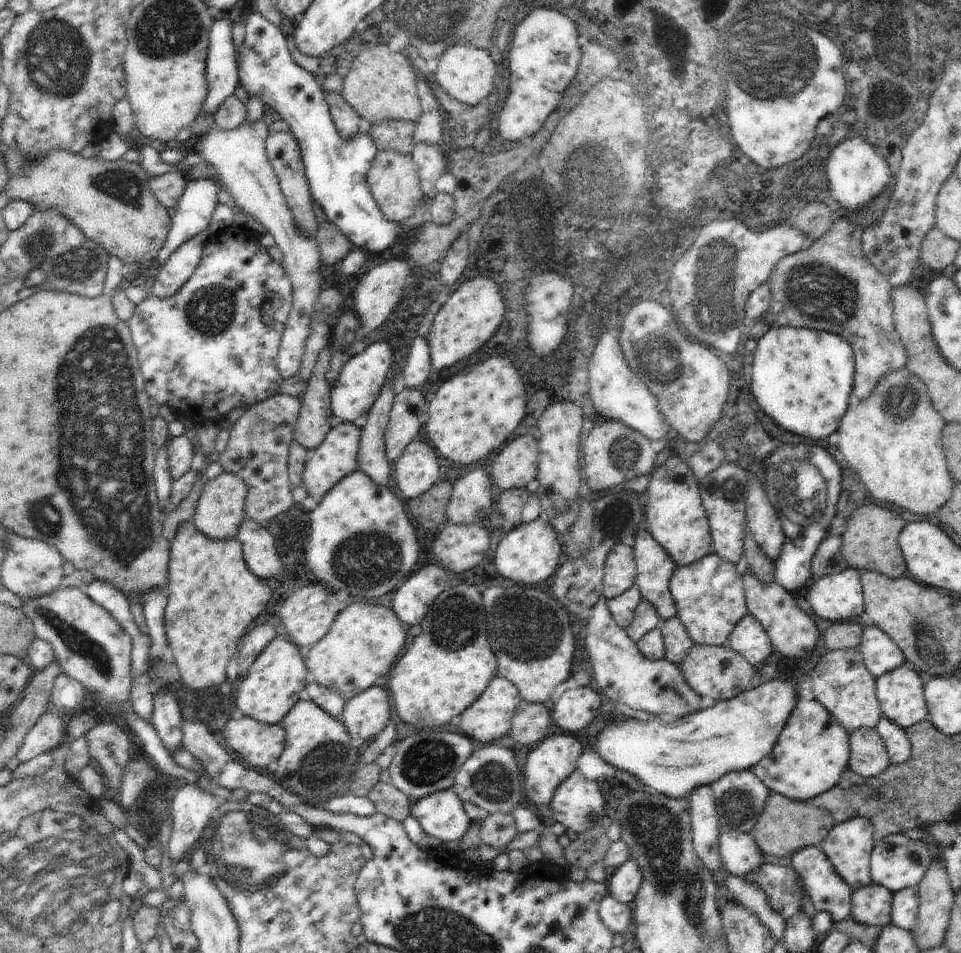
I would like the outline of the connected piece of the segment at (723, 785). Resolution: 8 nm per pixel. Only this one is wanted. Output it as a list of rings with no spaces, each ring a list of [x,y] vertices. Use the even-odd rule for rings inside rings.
[[[750,769],[725,774],[714,784],[711,784],[711,789],[716,798],[715,804],[722,832],[735,830],[736,832],[749,833],[759,821],[759,816],[772,793],[753,772],[750,772]]]

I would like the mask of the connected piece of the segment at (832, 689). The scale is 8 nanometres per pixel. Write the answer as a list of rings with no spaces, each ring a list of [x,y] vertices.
[[[837,649],[820,658],[812,672],[814,699],[834,717],[836,722],[852,734],[861,728],[873,729],[882,718],[880,703],[875,695],[875,676],[870,674],[863,656],[855,649]]]

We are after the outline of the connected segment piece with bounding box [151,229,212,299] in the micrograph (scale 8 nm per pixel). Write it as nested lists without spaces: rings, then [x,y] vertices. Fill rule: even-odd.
[[[204,229],[170,255],[170,258],[156,272],[151,294],[166,299],[177,293],[192,276],[198,266],[206,241],[212,237],[212,230]]]

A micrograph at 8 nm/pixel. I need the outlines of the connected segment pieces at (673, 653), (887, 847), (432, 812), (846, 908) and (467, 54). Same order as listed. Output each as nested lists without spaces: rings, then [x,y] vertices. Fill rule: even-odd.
[[[676,615],[661,624],[661,632],[664,638],[665,660],[680,664],[694,646],[686,628]]]
[[[892,833],[875,843],[871,852],[871,882],[889,888],[893,893],[908,887],[918,887],[925,872],[931,867],[934,858],[928,851],[927,840],[910,839],[904,833]]]
[[[451,789],[418,799],[409,812],[426,834],[442,842],[461,839],[472,824],[462,800]]]
[[[806,847],[794,853],[790,862],[795,868],[803,888],[811,898],[816,912],[830,912],[834,923],[849,918],[852,910],[852,889],[838,874],[830,859],[818,847]]]
[[[461,44],[450,47],[439,58],[436,68],[434,82],[440,86],[441,90],[449,94],[452,98],[466,103],[470,106],[480,104],[494,90],[498,74],[494,64],[494,54],[492,50],[479,49],[473,44]]]

